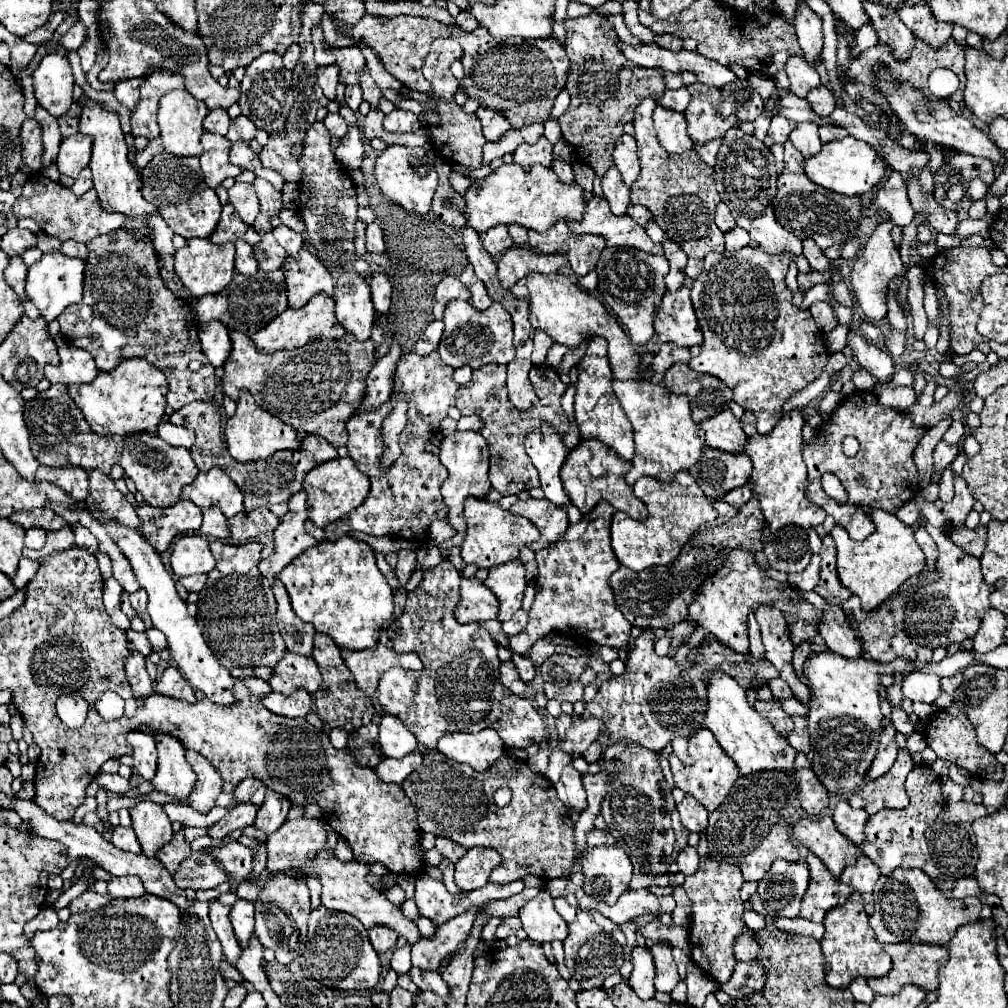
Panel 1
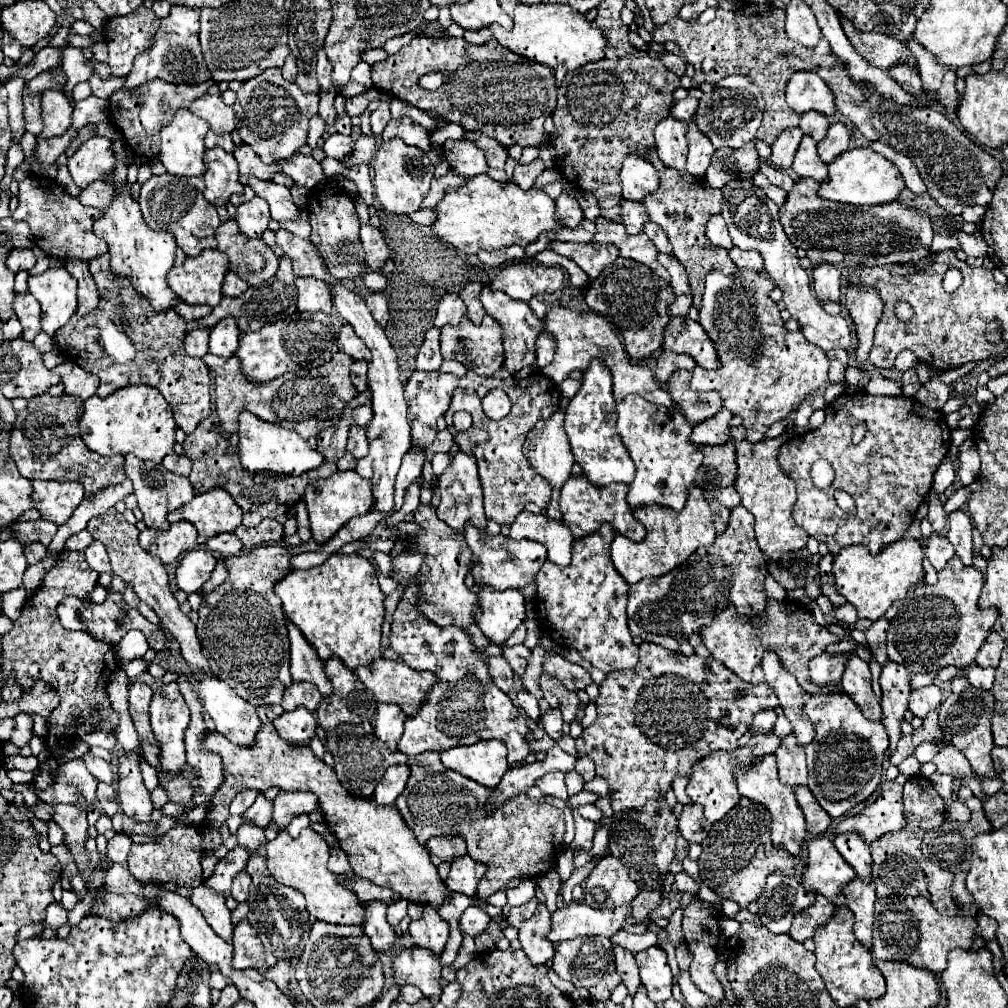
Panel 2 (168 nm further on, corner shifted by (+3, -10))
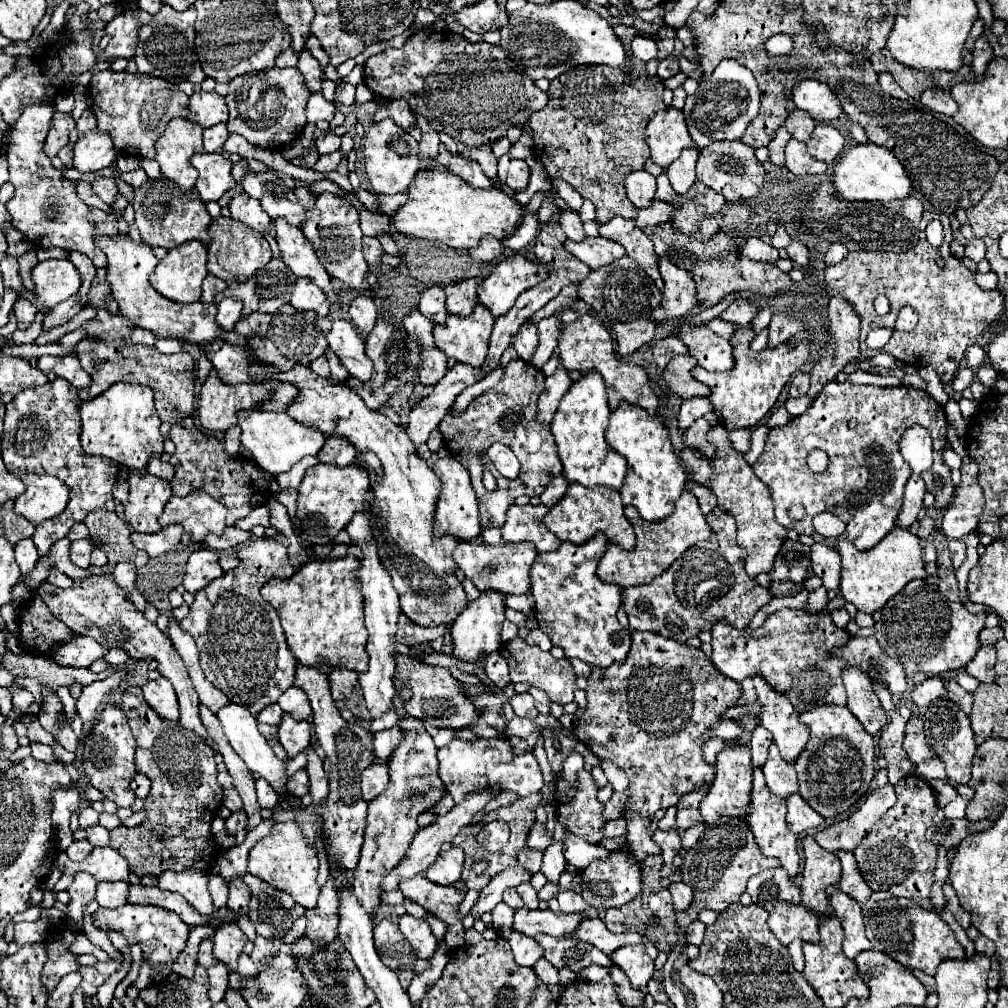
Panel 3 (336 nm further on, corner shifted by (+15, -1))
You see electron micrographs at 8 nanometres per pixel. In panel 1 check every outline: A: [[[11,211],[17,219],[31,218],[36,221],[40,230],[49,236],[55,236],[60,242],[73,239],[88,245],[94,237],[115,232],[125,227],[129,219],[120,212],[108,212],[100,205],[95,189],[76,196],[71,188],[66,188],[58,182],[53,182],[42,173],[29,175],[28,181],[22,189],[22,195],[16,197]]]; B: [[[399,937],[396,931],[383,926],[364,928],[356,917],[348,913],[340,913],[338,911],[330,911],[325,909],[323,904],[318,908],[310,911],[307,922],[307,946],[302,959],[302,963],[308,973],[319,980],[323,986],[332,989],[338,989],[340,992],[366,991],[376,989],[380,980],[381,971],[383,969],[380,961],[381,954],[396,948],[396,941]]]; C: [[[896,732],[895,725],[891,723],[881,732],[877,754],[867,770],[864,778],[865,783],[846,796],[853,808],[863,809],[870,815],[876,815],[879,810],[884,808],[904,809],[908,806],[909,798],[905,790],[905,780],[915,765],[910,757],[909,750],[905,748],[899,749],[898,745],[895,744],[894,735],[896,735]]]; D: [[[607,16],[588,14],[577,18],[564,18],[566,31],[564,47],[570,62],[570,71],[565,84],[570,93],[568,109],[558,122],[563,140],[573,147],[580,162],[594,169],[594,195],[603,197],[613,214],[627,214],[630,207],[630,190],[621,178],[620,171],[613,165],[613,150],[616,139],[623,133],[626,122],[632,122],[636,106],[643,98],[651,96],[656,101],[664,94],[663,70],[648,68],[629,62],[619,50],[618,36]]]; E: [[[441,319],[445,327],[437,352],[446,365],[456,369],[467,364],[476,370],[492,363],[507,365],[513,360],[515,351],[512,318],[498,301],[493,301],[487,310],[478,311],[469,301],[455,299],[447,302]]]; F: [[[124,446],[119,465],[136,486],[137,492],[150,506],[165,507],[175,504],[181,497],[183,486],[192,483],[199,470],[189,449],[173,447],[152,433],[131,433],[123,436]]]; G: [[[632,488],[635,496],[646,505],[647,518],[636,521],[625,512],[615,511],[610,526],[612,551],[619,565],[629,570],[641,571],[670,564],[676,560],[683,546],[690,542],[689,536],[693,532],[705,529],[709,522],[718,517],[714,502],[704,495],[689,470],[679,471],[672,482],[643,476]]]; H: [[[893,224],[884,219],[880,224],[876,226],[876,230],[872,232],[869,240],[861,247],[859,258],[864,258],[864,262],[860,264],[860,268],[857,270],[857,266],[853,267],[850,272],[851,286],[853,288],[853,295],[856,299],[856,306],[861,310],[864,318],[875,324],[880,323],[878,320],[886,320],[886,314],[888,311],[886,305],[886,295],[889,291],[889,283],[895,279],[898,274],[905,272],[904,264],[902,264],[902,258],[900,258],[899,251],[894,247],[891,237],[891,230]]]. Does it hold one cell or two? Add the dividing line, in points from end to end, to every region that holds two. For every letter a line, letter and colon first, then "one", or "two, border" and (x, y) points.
A: one
B: two, border (367, 929), (369, 942), (378, 955)
C: two, border (898, 748), (891, 766), (878, 777), (865, 781)
D: two, border (612, 165), (599, 177), (603, 196)
E: one
F: one
G: one
H: one

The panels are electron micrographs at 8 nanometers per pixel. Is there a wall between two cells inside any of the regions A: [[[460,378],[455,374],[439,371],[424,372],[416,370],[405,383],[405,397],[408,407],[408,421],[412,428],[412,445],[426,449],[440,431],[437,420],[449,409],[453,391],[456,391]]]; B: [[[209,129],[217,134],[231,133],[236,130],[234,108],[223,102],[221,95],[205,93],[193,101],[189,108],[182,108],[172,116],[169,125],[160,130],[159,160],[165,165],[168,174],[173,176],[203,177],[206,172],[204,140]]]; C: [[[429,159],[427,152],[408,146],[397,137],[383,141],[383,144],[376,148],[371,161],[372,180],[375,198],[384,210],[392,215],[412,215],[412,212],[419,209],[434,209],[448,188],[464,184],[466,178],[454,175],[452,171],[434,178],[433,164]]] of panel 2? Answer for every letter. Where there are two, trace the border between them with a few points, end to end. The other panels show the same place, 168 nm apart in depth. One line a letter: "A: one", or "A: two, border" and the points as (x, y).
A: one
B: two, border (187, 109), (204, 119), (210, 128)
C: two, border (433, 176), (429, 184), (429, 190), (420, 202), (420, 208)

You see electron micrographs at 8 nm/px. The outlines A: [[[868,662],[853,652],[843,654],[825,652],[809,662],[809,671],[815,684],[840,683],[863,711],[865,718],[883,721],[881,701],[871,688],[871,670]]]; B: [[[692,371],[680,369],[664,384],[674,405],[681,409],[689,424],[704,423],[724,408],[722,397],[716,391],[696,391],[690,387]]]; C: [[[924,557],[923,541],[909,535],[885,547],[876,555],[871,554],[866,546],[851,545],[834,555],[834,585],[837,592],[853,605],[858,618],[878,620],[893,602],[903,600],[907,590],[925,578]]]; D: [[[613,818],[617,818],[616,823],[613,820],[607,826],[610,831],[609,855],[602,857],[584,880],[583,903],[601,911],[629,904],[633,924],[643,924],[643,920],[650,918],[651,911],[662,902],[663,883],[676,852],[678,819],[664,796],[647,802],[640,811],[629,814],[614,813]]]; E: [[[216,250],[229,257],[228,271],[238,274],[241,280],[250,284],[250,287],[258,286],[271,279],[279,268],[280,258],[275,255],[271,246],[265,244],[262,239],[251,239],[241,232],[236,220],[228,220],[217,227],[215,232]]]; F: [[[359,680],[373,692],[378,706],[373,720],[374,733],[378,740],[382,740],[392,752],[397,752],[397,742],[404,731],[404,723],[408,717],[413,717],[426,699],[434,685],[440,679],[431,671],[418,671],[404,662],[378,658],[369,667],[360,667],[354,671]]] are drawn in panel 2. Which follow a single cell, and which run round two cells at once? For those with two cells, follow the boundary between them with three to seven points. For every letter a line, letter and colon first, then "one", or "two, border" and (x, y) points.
A: two, border (852, 653), (845, 661), (840, 682)
B: one
C: one
D: two, border (609, 854), (616, 857), (626, 867), (628, 875), (639, 887), (630, 905)
E: one
F: two, border (378, 703), (396, 703), (408, 716)

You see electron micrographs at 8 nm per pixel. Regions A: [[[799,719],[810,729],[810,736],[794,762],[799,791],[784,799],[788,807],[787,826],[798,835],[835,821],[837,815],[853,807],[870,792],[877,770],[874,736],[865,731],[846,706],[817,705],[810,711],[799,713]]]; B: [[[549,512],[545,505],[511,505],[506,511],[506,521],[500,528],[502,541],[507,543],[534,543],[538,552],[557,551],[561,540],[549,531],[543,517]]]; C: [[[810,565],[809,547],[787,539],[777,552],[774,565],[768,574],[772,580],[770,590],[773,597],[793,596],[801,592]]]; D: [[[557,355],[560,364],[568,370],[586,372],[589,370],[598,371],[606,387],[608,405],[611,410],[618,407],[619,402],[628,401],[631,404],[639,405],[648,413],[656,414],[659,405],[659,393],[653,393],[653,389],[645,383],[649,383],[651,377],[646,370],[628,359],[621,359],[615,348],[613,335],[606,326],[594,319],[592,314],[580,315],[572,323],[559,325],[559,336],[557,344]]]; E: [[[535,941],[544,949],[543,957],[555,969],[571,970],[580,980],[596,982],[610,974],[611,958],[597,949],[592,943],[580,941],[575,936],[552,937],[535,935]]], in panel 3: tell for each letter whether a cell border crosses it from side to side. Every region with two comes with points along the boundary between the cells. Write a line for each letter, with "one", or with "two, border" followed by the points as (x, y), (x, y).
A: two, border (798, 791), (804, 800), (828, 821)
B: one
C: two, border (772, 581), (788, 580), (801, 585)
D: one
E: two, border (606, 967), (593, 963), (577, 973)

